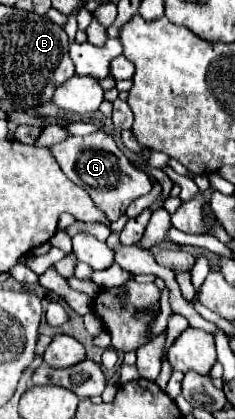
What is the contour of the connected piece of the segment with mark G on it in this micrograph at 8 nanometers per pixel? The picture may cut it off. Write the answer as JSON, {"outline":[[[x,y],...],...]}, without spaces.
{"outline":[[[96,131],[86,137],[68,137],[56,145],[50,145],[48,149],[52,157],[58,161],[58,165],[62,167],[64,175],[72,183],[78,183],[80,187],[84,187],[94,199],[96,207],[102,209],[110,221],[116,221],[120,215],[124,215],[126,207],[134,199],[150,193],[152,189],[148,175],[136,169],[128,161],[128,157],[118,149],[114,139],[104,131]]]}

